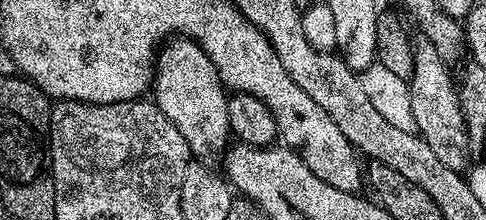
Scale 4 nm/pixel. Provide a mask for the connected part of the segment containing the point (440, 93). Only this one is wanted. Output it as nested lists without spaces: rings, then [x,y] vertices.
[[[424,38],[418,39],[411,48],[411,75],[408,77],[411,111],[415,114],[417,132],[431,146],[431,151],[439,157],[443,166],[461,172],[466,167],[465,147],[469,144],[470,133],[467,131],[465,116],[461,112],[458,87],[449,77],[447,61],[439,58],[439,50],[431,46]]]

